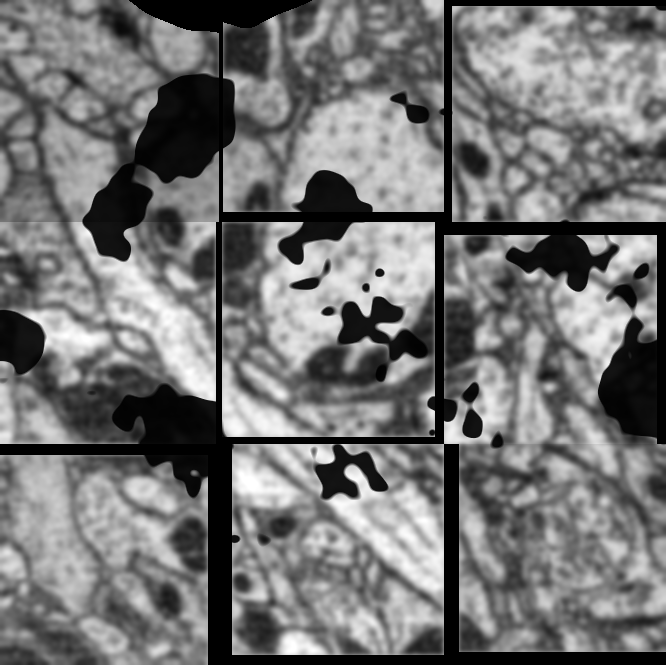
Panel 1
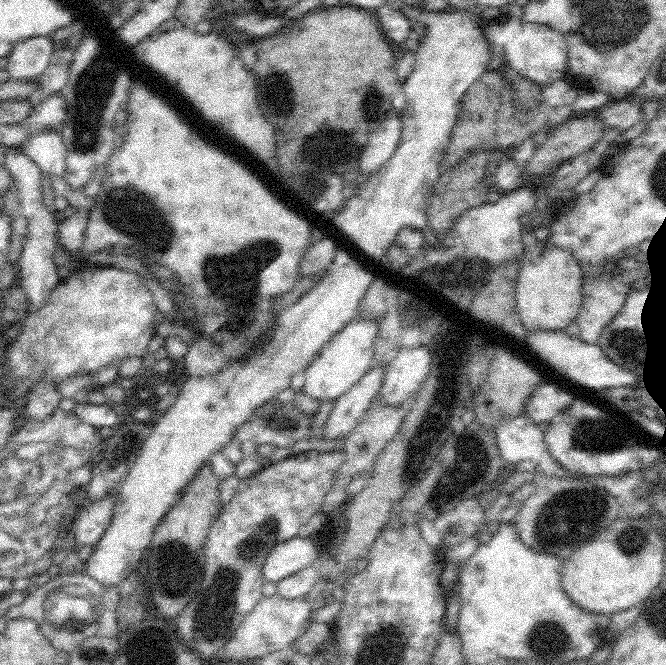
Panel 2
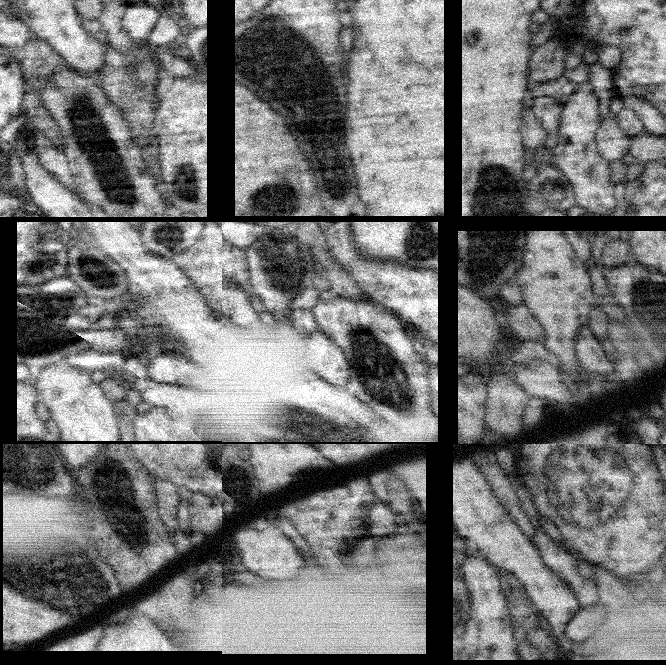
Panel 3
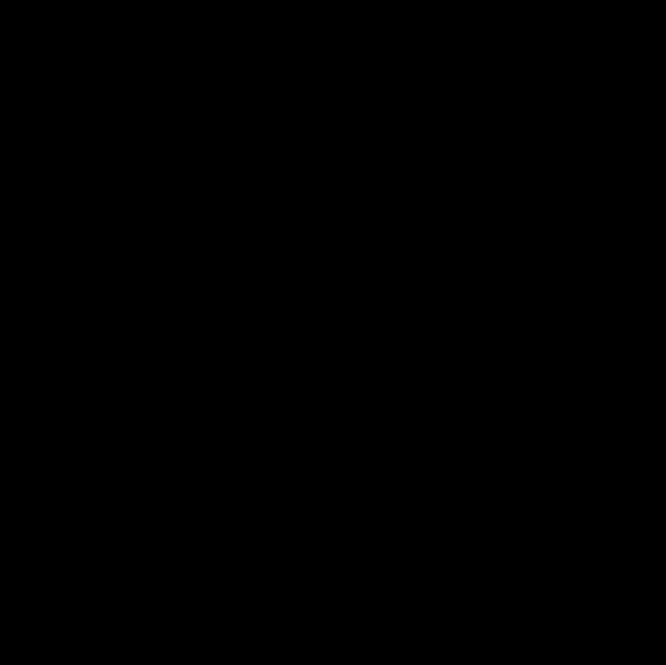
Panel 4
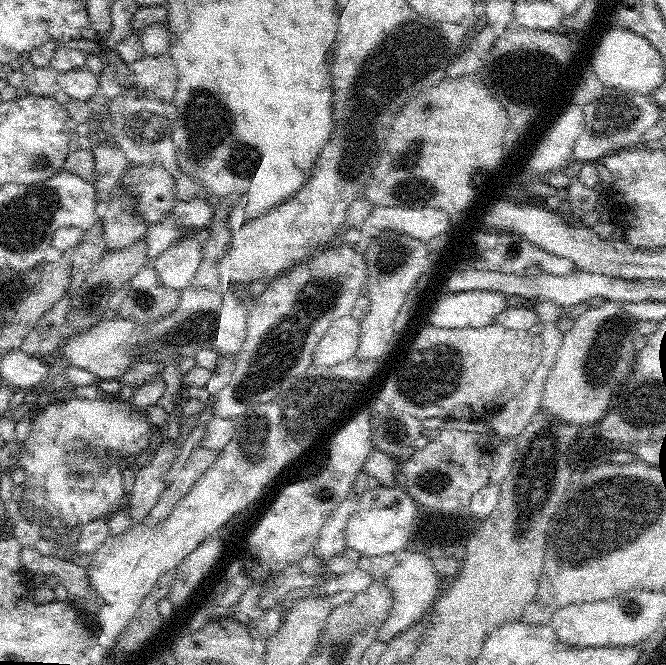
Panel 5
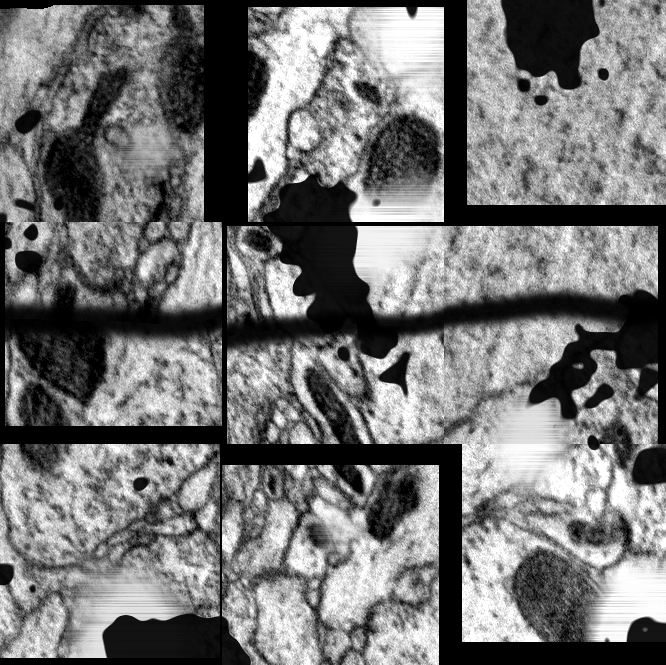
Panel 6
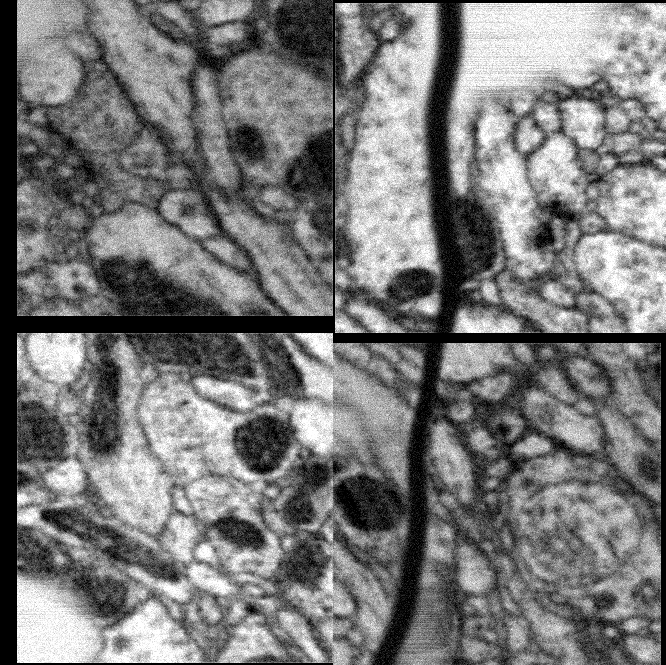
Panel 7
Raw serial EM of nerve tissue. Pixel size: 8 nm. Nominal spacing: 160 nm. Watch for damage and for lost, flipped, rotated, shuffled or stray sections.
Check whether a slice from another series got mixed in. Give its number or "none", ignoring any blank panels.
6

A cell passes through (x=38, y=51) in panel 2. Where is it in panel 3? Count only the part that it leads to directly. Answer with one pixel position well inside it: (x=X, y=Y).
(x=612, y=141)

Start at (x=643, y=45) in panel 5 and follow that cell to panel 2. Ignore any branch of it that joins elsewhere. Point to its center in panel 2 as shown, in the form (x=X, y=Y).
(x=539, y=54)

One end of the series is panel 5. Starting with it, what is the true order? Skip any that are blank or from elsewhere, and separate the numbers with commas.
5, 3, 7, 1, 2

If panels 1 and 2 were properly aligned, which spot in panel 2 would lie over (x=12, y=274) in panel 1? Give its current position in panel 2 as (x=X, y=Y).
(x=514, y=166)

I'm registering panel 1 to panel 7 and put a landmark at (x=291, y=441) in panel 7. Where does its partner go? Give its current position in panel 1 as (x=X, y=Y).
(x=236, y=510)

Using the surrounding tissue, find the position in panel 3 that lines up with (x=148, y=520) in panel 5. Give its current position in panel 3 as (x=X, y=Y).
(x=534, y=547)

